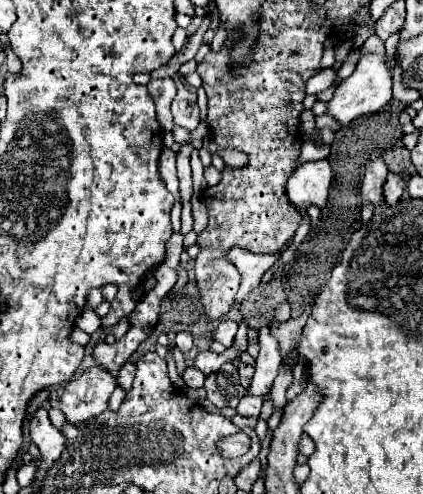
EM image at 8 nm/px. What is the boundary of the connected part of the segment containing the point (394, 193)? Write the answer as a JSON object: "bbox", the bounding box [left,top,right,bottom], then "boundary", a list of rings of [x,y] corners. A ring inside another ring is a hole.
{"bbox":[384,172,404,206],"boundary":[[[390,172],[386,178],[386,184],[384,184],[384,202],[388,206],[394,206],[400,200],[402,190],[404,190],[404,180],[398,174]]]}

